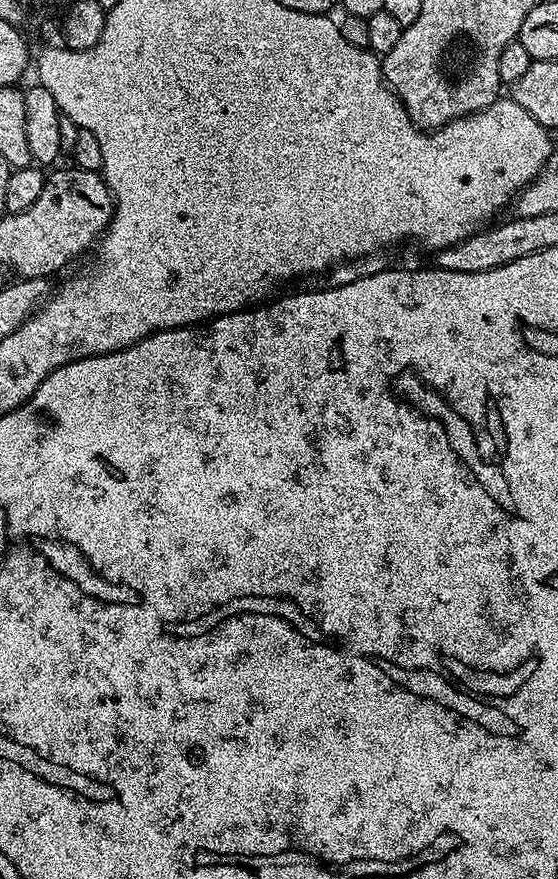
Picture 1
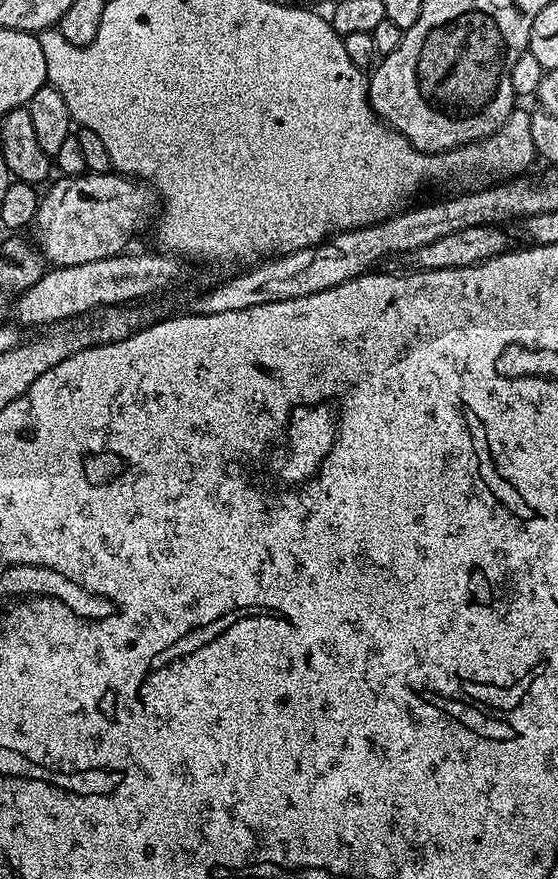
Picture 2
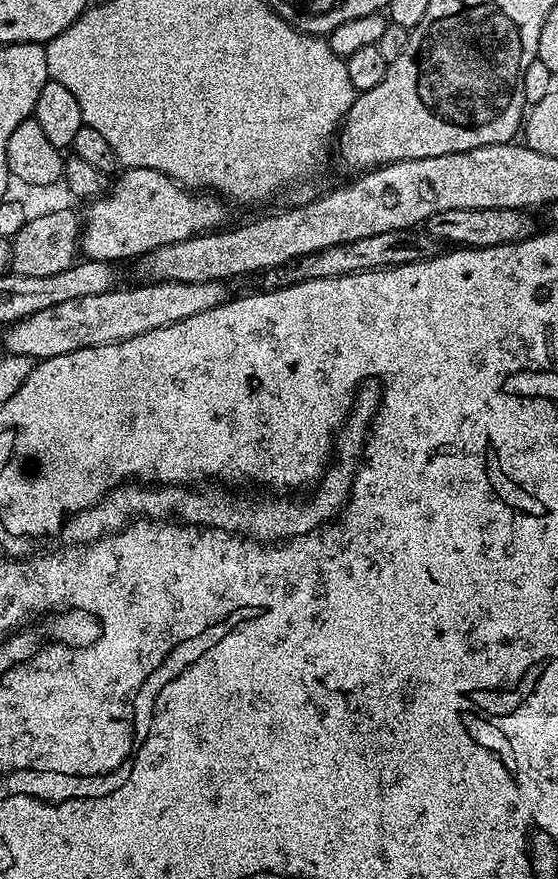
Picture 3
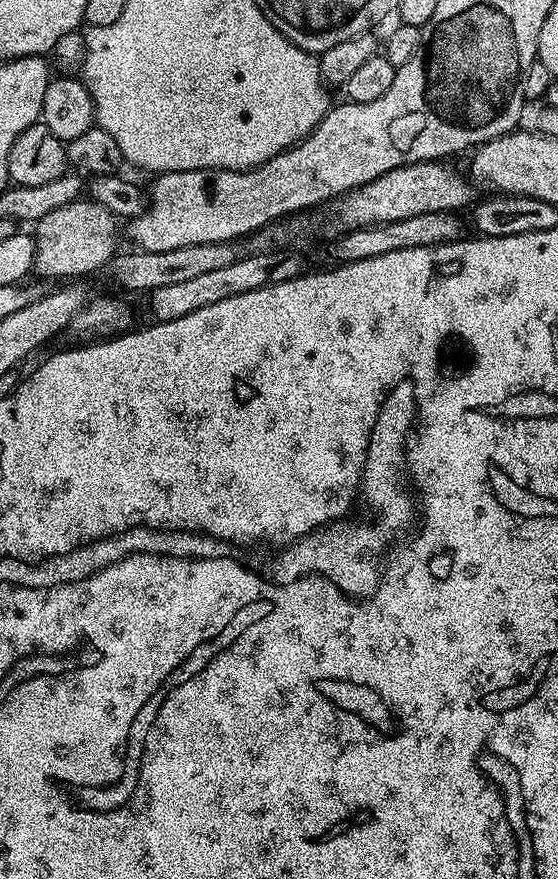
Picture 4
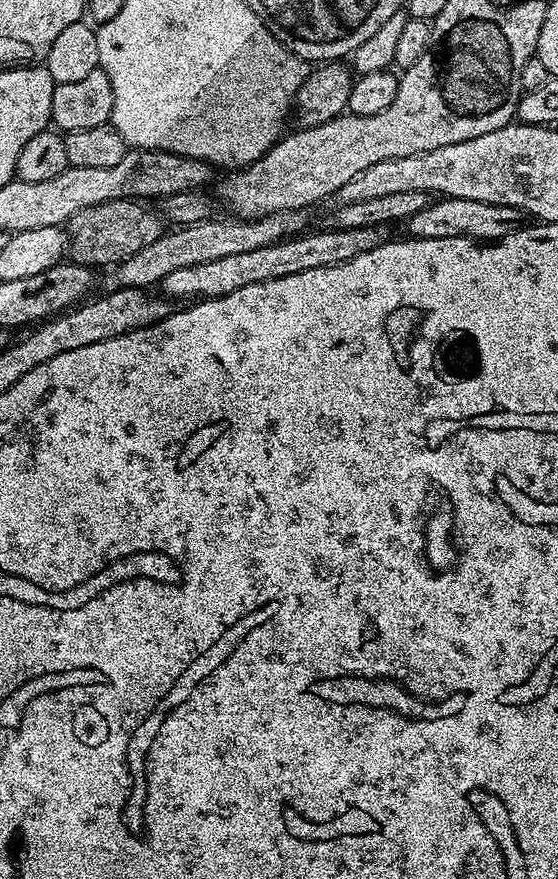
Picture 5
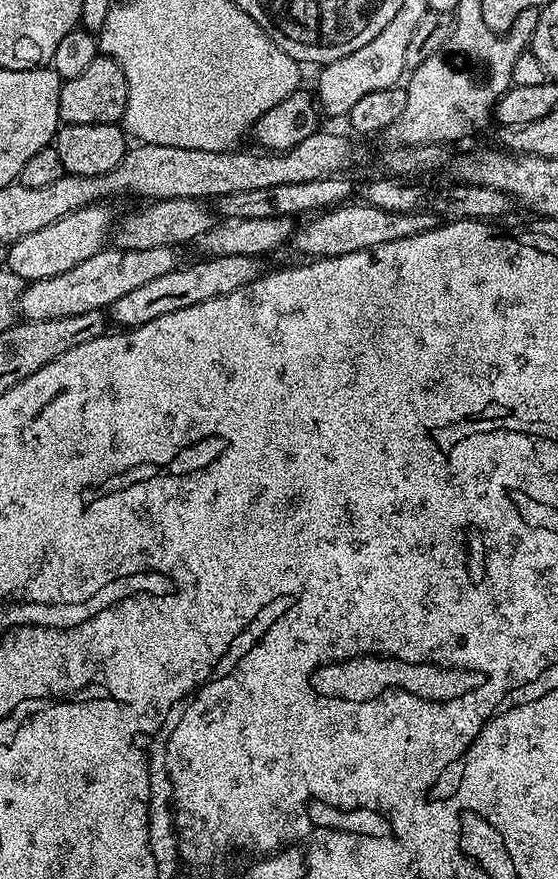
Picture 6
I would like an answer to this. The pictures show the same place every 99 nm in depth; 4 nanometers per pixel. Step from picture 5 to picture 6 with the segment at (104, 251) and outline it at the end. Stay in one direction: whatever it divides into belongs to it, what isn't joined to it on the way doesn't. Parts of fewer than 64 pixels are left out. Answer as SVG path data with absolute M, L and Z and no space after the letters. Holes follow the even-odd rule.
M170 198L145 203L145 208L132 212L129 216L119 217L114 228L114 244L117 248L134 250L154 250L155 248L176 248L180 244L197 241L218 223L213 209L202 200Z

